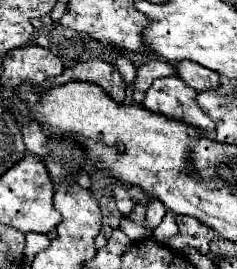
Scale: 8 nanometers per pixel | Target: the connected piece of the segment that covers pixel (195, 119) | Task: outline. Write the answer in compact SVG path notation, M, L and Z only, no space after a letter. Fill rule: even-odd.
M172 75L156 79L146 91L142 105L150 111L184 121L192 127L206 131L208 135L214 135L216 125L212 117L196 105L196 95L198 93L192 87L188 87L180 77Z

